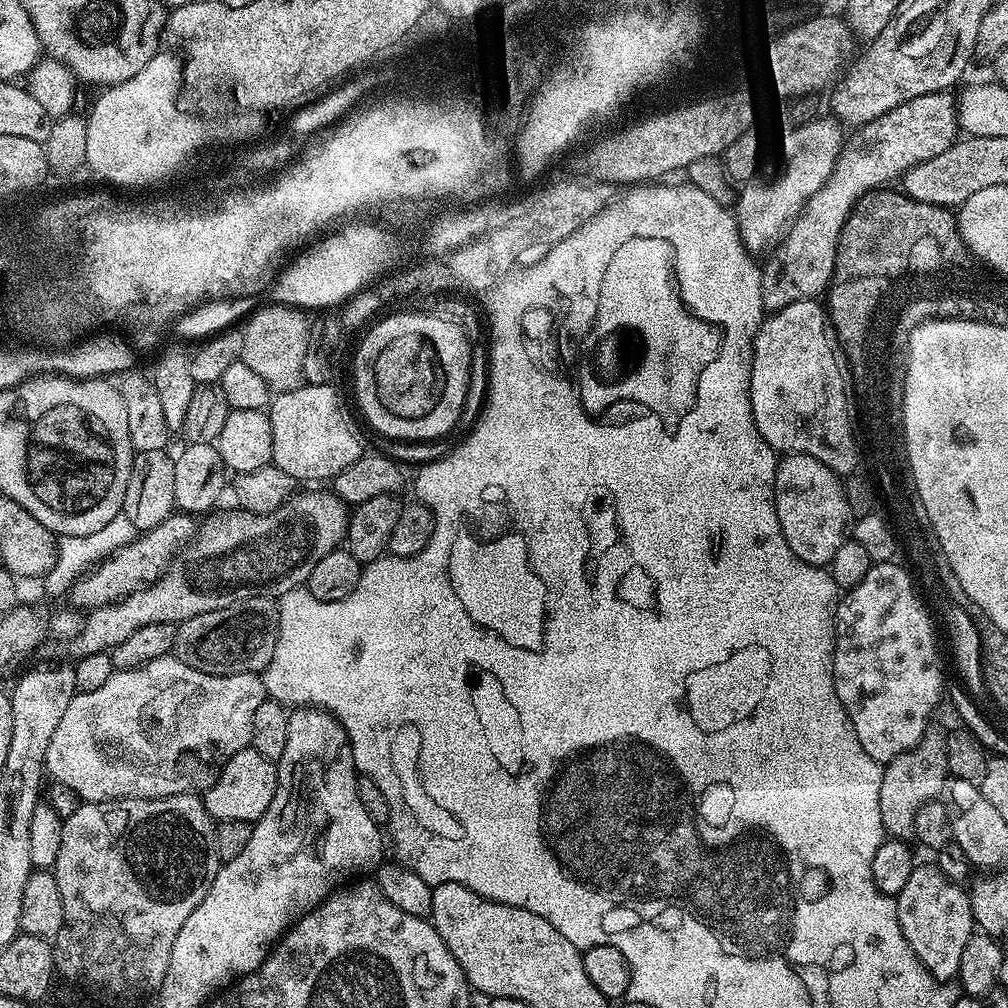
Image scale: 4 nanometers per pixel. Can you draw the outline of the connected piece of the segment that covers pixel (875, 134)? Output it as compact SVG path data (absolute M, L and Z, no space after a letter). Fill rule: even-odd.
M935 92L926 94L922 98L910 98L910 102L902 102L894 106L894 110L874 118L870 123L859 125L853 131L856 133L849 140L847 137L846 146L841 147L840 156L836 159L836 165L830 178L801 208L799 216L791 221L782 239L771 249L772 257L760 268L761 300L769 313L777 312L779 308L790 306L799 300L814 300L823 297L826 289L832 283L839 235L842 234L844 223L856 203L866 193L891 185L891 180L899 181L911 168L942 154L942 150L956 143L958 139L958 104L953 97L952 100L950 97L948 92Z

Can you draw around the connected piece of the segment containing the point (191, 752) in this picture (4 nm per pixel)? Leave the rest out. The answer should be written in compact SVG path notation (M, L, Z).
M175 654L163 656L134 670L113 671L112 677L99 690L77 692L76 697L70 702L70 706L66 706L66 714L62 714L62 718L54 730L54 738L50 738L50 746L46 746L44 767L47 775L55 783L70 786L70 790L74 790L74 794L78 794L81 801L89 804L97 804L103 800L157 800L163 796L177 796L183 792L203 794L216 781L218 774L224 769L225 762L234 758L234 754L238 754L238 750L251 745L254 710L258 710L258 706L262 706L265 698L264 681L255 672L226 674L225 676L202 674L202 670L194 670L194 666L186 666L186 662L182 662Z

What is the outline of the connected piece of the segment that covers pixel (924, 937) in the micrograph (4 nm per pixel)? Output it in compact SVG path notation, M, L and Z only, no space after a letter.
M917 866L906 886L895 897L898 922L910 950L928 968L933 980L952 982L960 975L962 950L974 934L972 901L961 885L954 883L935 866Z

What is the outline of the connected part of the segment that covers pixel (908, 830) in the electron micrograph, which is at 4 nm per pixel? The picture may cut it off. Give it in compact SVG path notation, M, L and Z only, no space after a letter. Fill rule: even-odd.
M932 726L910 750L898 754L898 758L883 765L884 781L878 790L878 806L882 810L884 831L889 837L911 837L918 810L926 802L937 799L945 791L950 780L946 758L947 745L945 733L943 731L940 733L935 726Z

